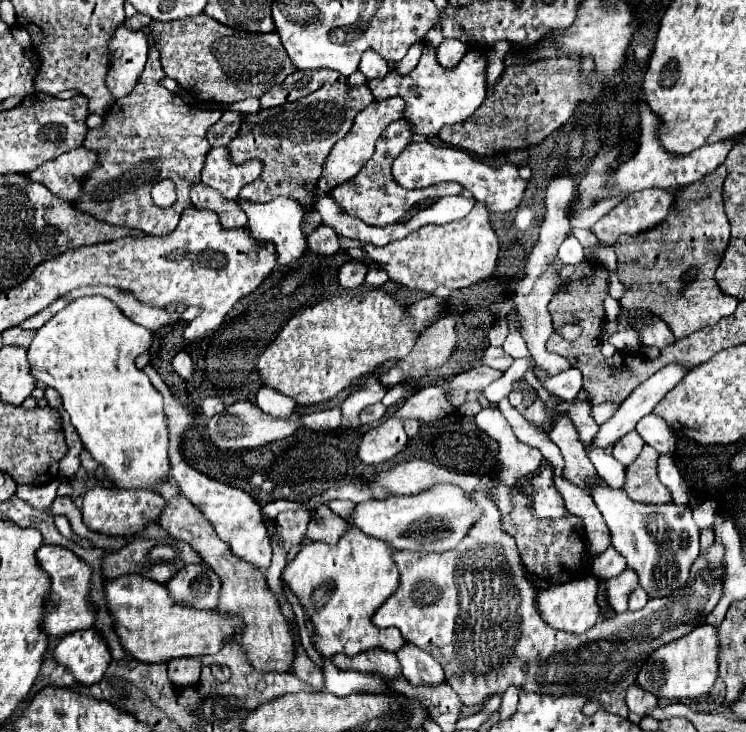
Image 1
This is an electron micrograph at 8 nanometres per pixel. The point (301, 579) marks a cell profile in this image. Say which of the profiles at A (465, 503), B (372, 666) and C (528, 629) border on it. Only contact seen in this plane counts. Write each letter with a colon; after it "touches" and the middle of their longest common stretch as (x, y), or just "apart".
A: touches (371, 536)
B: touches (359, 653)
C: touches (386, 599)

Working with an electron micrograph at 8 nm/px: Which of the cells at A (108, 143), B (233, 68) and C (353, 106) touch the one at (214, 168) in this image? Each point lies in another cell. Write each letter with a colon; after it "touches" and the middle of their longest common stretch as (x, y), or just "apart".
A: touches (203, 164)
B: apart
C: touches (244, 163)

